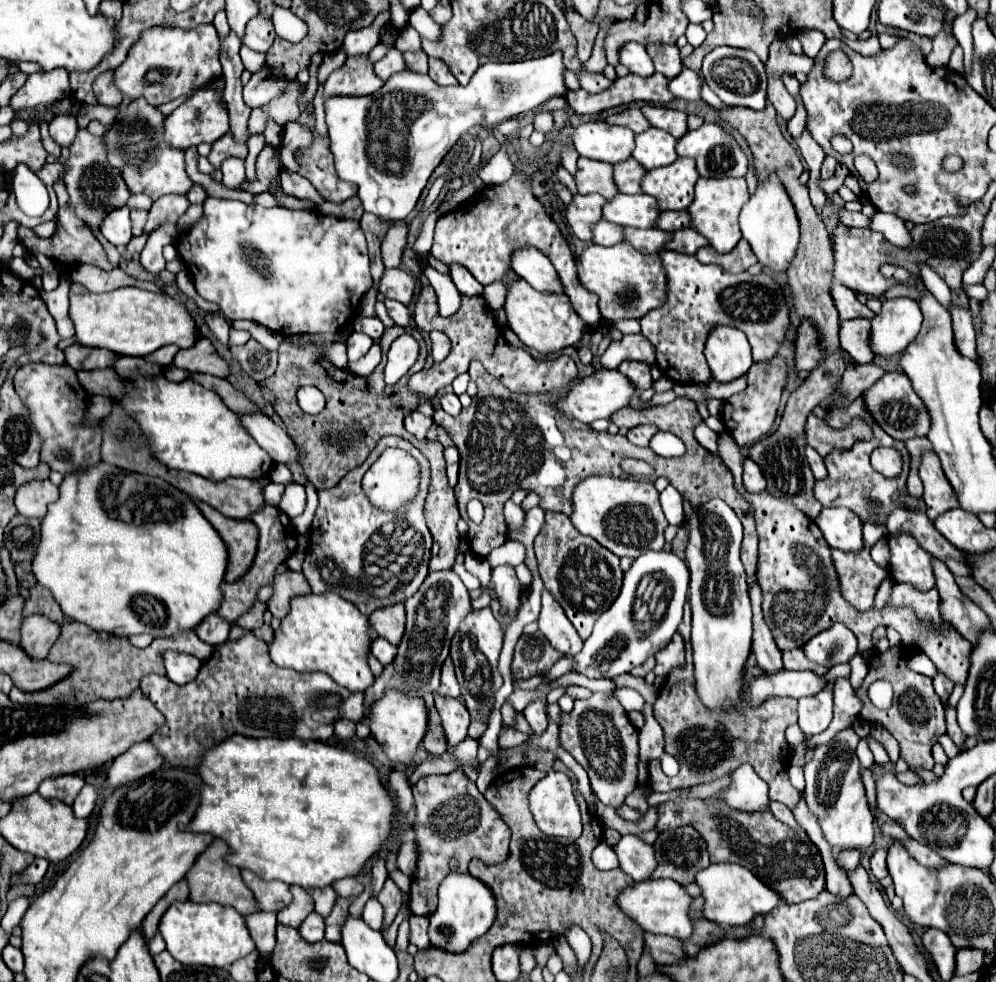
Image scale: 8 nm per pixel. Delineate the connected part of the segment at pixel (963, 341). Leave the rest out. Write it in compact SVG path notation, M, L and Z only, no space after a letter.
M958 305L950 307L950 315L954 321L954 345L960 355L978 361L976 353L976 333L972 327L972 315L968 309L962 309Z

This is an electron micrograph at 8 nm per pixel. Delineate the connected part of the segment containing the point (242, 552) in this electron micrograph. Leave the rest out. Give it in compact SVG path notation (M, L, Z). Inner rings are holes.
M196 501L196 505L200 507L202 515L214 525L214 529L224 539L224 543L228 547L228 553L230 553L226 583L236 583L240 577L244 577L244 573L248 573L250 563L256 557L256 549L258 549L258 529L256 529L256 525L252 521L228 519L202 501ZM234 549L236 549L236 565L234 565Z

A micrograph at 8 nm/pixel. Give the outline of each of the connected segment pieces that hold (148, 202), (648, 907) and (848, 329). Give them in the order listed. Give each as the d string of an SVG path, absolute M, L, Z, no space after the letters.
M130 195L130 199L126 201L126 205L130 209L150 209L152 207L152 199L146 197L146 195Z
M648 879L648 881L636 883L634 887L628 887L620 893L618 905L626 915L630 915L648 933L670 935L676 939L684 939L692 935L692 921L688 915L692 897L680 883L672 879Z
M850 319L840 323L840 345L846 349L856 363L872 363L876 355L868 347L870 321L868 319Z

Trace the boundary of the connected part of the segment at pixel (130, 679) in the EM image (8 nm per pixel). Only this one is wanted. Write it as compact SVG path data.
M36 585L34 589L30 589L30 599L26 601L26 607L24 607L24 617L28 617L32 613L42 613L62 625L62 635L50 649L48 657L54 663L72 663L74 673L70 677L62 679L60 683L56 683L44 691L36 691L36 693L24 693L18 687L14 687L8 697L12 703L18 703L18 705L26 705L26 703L32 703L32 705L52 705L52 703L82 705L82 703L90 703L100 697L102 699L128 697L134 689L140 687L140 679L146 673L148 675L150 673L166 675L162 655L160 655L162 651L168 651L168 649L186 651L190 655L196 655L200 661L206 661L212 655L212 647L206 645L204 641L200 641L196 637L196 633L178 633L170 639L154 639L148 647L138 649L138 647L132 647L128 643L128 639L124 639L124 637L116 637L110 633L96 633L96 631L88 629L88 625L82 625L82 623L66 623L60 607L56 605L56 601L52 601L52 593L48 593L48 589L44 589L42 585Z

